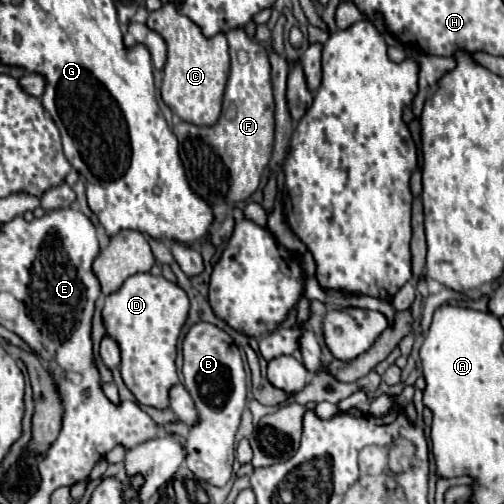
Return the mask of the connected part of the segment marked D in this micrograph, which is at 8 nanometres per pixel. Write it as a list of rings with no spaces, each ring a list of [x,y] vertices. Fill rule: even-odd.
[[[136,273],[128,277],[116,293],[106,297],[102,309],[106,331],[122,349],[122,379],[140,405],[158,409],[168,407],[168,391],[174,383],[178,383],[174,363],[176,343],[186,323],[188,309],[190,301],[176,283],[166,281],[162,275],[154,277],[150,273]]]

